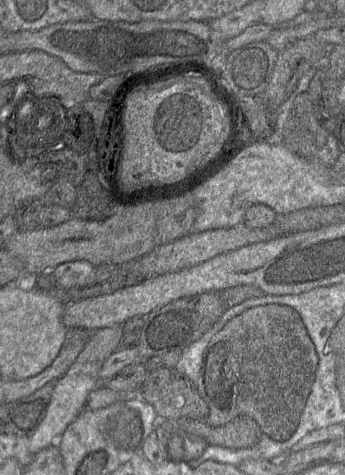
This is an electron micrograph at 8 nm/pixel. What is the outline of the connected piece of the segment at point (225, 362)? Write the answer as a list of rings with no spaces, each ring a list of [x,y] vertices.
[[[267,304],[249,308],[241,314],[234,316],[215,335],[212,335],[212,331],[208,330],[199,340],[183,349],[182,356],[175,368],[178,372],[190,379],[198,394],[207,403],[209,407],[209,415],[206,422],[209,425],[218,427],[230,422],[237,416],[247,415],[257,423],[260,432],[262,432],[263,435],[277,439],[278,441],[284,441],[290,439],[290,437],[296,432],[296,425],[303,412],[307,396],[315,379],[317,366],[317,352],[298,312],[290,306]]]

